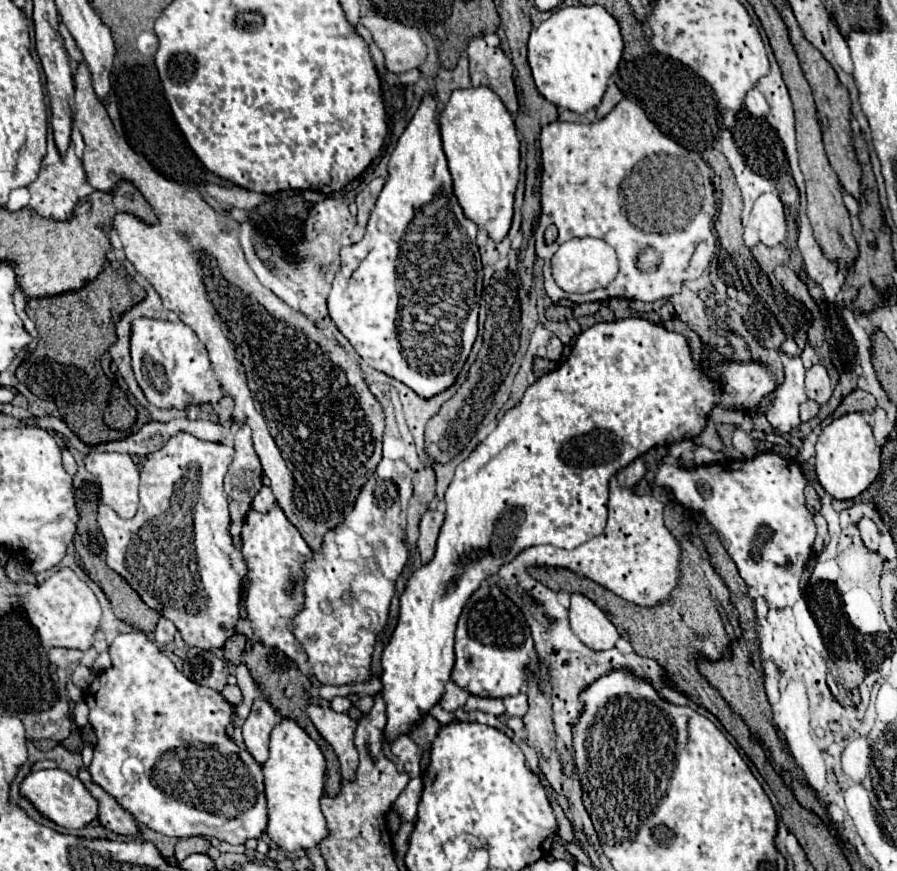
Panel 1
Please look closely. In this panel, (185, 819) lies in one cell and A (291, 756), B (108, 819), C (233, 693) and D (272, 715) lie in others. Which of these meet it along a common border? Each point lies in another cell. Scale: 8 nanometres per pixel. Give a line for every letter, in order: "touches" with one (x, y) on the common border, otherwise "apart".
A: touches (265, 798)
B: touches (113, 798)
C: touches (227, 700)
D: touches (253, 756)

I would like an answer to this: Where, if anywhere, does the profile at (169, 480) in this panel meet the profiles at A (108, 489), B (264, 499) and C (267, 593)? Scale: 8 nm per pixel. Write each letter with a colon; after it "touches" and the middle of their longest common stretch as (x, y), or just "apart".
A: touches (138, 503)
B: apart
C: touches (245, 568)

